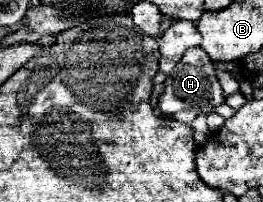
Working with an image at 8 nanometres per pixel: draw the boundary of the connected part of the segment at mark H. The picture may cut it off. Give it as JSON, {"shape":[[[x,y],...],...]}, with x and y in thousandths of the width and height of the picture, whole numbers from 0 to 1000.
{"shape":[[[719,238],[688,307],[658,337],[658,356],[635,376],[627,396],[627,446],[605,475],[605,545],[627,574],[658,574],[681,545],[719,545],[719,535],[749,535],[749,554],[764,564],[795,564],[802,535],[833,525],[856,505],[848,446],[833,426],[825,366],[817,366],[817,317],[795,287],[787,257],[772,257],[772,238]]]}

